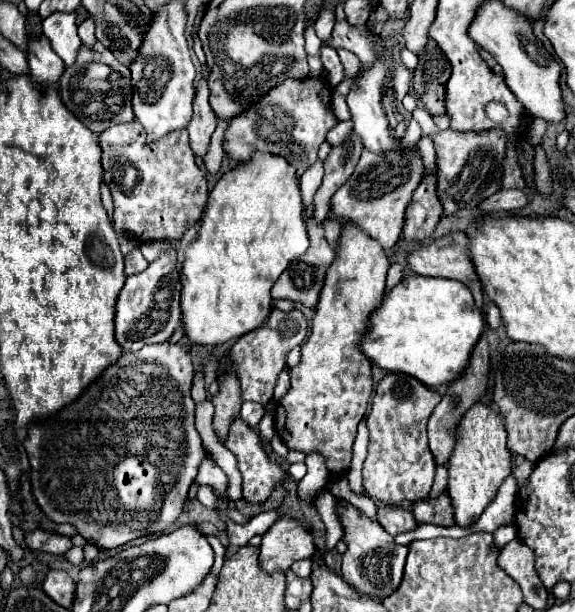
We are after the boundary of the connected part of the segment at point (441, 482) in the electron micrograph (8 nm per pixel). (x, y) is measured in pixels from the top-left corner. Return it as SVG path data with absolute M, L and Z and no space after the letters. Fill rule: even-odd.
M439 466L439 468L437 468L437 474L435 474L435 484L433 484L431 494L429 494L427 500L437 498L439 494L445 492L445 488L447 488L447 468L445 468L445 466Z

